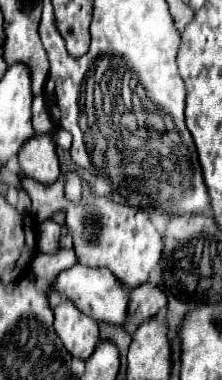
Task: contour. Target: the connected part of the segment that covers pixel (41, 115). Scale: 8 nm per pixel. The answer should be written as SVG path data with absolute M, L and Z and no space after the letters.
M43 96L33 98L33 126L41 134L53 130L53 120L51 120L51 114L49 114L45 102L43 102Z

